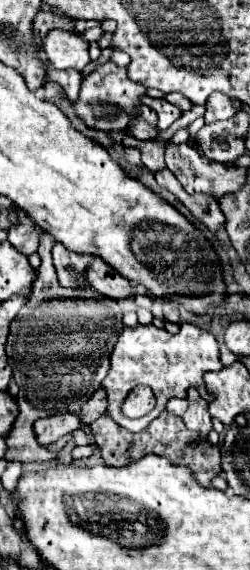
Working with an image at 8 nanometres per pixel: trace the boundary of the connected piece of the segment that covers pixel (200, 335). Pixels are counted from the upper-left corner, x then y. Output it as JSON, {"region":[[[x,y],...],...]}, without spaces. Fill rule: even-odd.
{"region":[[[138,324],[134,328],[124,326],[110,354],[108,378],[104,378],[102,382],[102,386],[108,392],[108,414],[126,430],[140,432],[150,424],[150,420],[154,420],[162,410],[166,410],[168,398],[186,398],[186,392],[190,388],[196,388],[202,394],[202,398],[210,402],[212,396],[208,394],[206,382],[202,376],[206,372],[220,370],[220,368],[222,368],[222,362],[218,358],[218,342],[208,330],[202,330],[194,324],[182,324],[180,332],[174,336],[174,334],[168,334],[166,330],[156,328],[154,324],[148,324],[148,326]],[[138,384],[148,384],[152,388],[156,396],[156,408],[146,416],[132,420],[122,414],[122,404],[130,394],[130,390],[136,388]]]}

